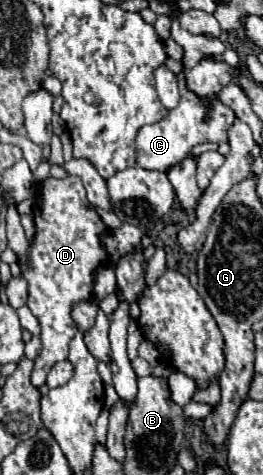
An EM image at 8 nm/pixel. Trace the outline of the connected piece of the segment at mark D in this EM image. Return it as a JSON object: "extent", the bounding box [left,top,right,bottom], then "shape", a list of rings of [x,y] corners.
{"extent":[20,177,108,387],"shape":[[[80,177],[46,179],[40,187],[34,223],[36,235],[30,245],[30,263],[20,263],[20,267],[22,277],[28,281],[28,307],[42,327],[42,351],[34,361],[30,377],[34,387],[42,387],[50,367],[68,357],[68,343],[76,331],[70,317],[72,305],[92,297],[94,273],[108,261],[108,255],[100,243],[106,225],[100,221],[96,211],[88,207]]]}

